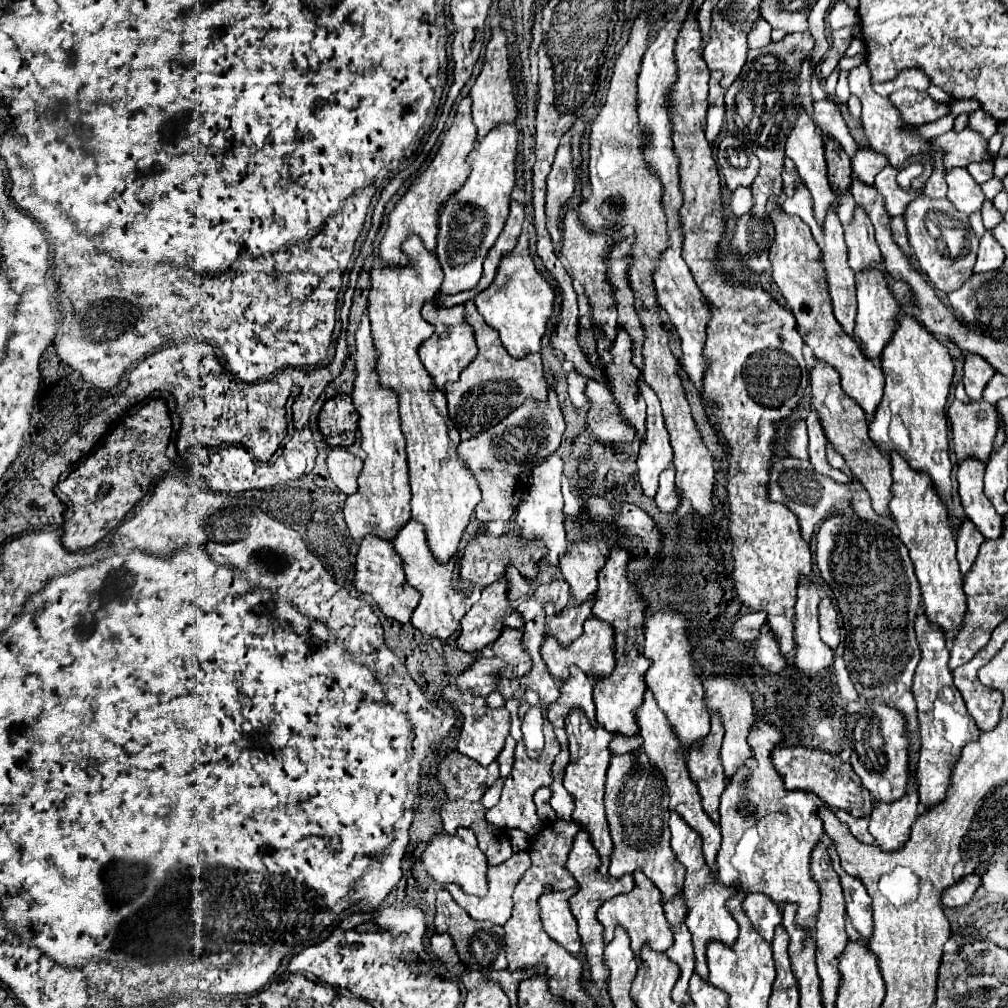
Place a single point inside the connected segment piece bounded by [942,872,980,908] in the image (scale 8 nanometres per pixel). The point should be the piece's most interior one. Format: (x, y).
(959, 894)

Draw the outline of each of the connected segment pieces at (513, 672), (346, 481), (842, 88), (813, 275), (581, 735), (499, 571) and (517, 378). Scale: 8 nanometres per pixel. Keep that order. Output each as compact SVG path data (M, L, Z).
M504 628L492 646L494 655L504 658L507 663L506 668L500 672L502 678L520 678L532 666L530 656L521 645L522 636L523 633L520 630Z
M332 448L326 464L328 464L328 470L330 470L334 484L344 494L354 494L354 490L358 486L356 480L358 480L360 470L362 470L362 460L344 448Z
M847 71L840 72L835 91L836 100L839 101L840 104L847 104L847 101L851 95L847 77Z
M774 198L768 202L774 224L774 240L770 250L770 262L772 262L772 278L786 298L792 314L798 322L798 332L804 338L804 342L812 348L814 356L830 366L834 366L840 372L842 378L842 390L854 398L864 412L874 414L876 406L882 400L882 388L884 388L884 374L870 358L862 354L858 344L842 330L838 320L832 314L830 306L830 294L826 290L826 270L822 270L820 264L820 250L814 242L810 228L794 216L788 216L782 212L782 208L776 204Z
M574 708L570 712L570 716L566 718L564 730L566 730L566 736L568 736L568 744L570 744L570 754L572 754L570 762L566 766L566 774L564 774L564 788L574 796L574 802L576 802L576 810L574 810L572 818L578 826L582 826L584 830L590 832L592 842L594 842L594 846L596 846L596 850L600 852L600 858L602 858L600 872L608 874L608 864L610 864L610 854L614 850L614 844L612 844L612 838L610 838L602 798L604 798L606 770L608 770L608 762L610 762L608 742L618 734L610 734L608 730L602 730L602 726L592 726L590 720L586 718L586 714L578 708Z
M476 534L474 540L470 540L470 544L464 548L462 554L462 562L460 562L460 576L466 582L472 582L476 586L488 586L496 580L500 580L506 572L506 568L512 564L516 566L524 578L536 578L538 574L538 562L546 556L546 546L538 546L538 542L534 542L534 546L522 546L522 542L518 542L518 534L502 534L502 536L492 536L492 534Z
M466 302L466 314L468 322L472 324L476 332L476 342L478 342L478 356L476 360L462 370L458 382L446 382L444 392L448 400L448 414L458 426L458 432L462 440L474 438L474 434L480 434L482 430L488 430L490 426L498 424L502 418L506 418L514 408L518 408L526 398L534 400L546 400L548 398L548 384L542 374L542 360L540 354L530 354L524 360L512 358L506 354L498 332L490 328L484 318L478 314L474 302Z

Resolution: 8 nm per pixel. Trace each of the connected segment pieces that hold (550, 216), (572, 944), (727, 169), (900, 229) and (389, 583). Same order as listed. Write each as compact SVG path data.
M570 144L558 148L552 170L546 178L548 192L546 192L546 226L552 236L552 242L560 242L560 222L562 212L566 208L568 198L574 194L576 174L572 170L572 156L570 156Z
M578 888L542 894L538 900L540 906L540 918L544 924L546 934L556 940L560 946L564 946L570 954L578 954L582 948L578 930L576 930L576 918L570 912L568 898L576 894Z
M724 136L718 146L718 164L726 178L726 186L736 190L738 186L750 186L758 174L760 160L734 136Z
M898 216L892 220L892 238L898 242L898 246L902 248L904 254L910 254L910 246L908 246L908 234L906 234L906 224L904 224L904 216Z
M366 536L360 550L358 550L356 566L354 566L354 586L358 592L370 594L374 598L374 602L378 604L378 608L384 612L384 616L398 620L402 624L410 622L412 612L420 602L418 590L414 590L406 582L402 558L396 554L394 546L382 538L374 538L374 536Z

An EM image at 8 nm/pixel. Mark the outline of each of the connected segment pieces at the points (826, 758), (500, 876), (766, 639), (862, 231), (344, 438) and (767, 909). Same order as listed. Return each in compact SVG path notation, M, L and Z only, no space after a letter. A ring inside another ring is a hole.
M792 746L792 748L776 748L772 752L772 760L776 770L782 774L788 790L798 788L798 790L810 790L816 794L820 790L820 798L832 808L844 808L852 816L870 814L870 792L860 784L860 778L852 770L852 766L848 762L842 762L838 754Z
M516 852L512 854L506 862L498 864L498 866L488 866L488 872L486 872L486 878L488 878L488 894L478 898L478 896L470 896L466 894L464 890L460 890L460 886L456 884L446 884L444 888L454 896L454 900L476 920L490 920L494 924L506 924L510 914L512 914L512 892L514 892L514 886L520 882L522 874L530 868L530 856L528 852Z
M764 626L760 636L758 636L754 656L756 656L758 664L762 664L766 670L770 670L774 674L778 674L778 672L782 672L786 668L786 658L782 658L778 640L774 638L774 634L770 634L768 626Z
M856 208L850 226L844 226L844 238L848 246L848 264L854 272L860 272L872 264L884 266L884 258L874 240L872 222L862 208Z
M348 394L330 398L320 412L318 426L328 446L352 446L358 430L358 412L354 410L352 398Z
M748 894L744 900L744 912L752 920L754 928L768 940L772 942L774 938L774 928L782 922L782 910L770 902L764 894Z

